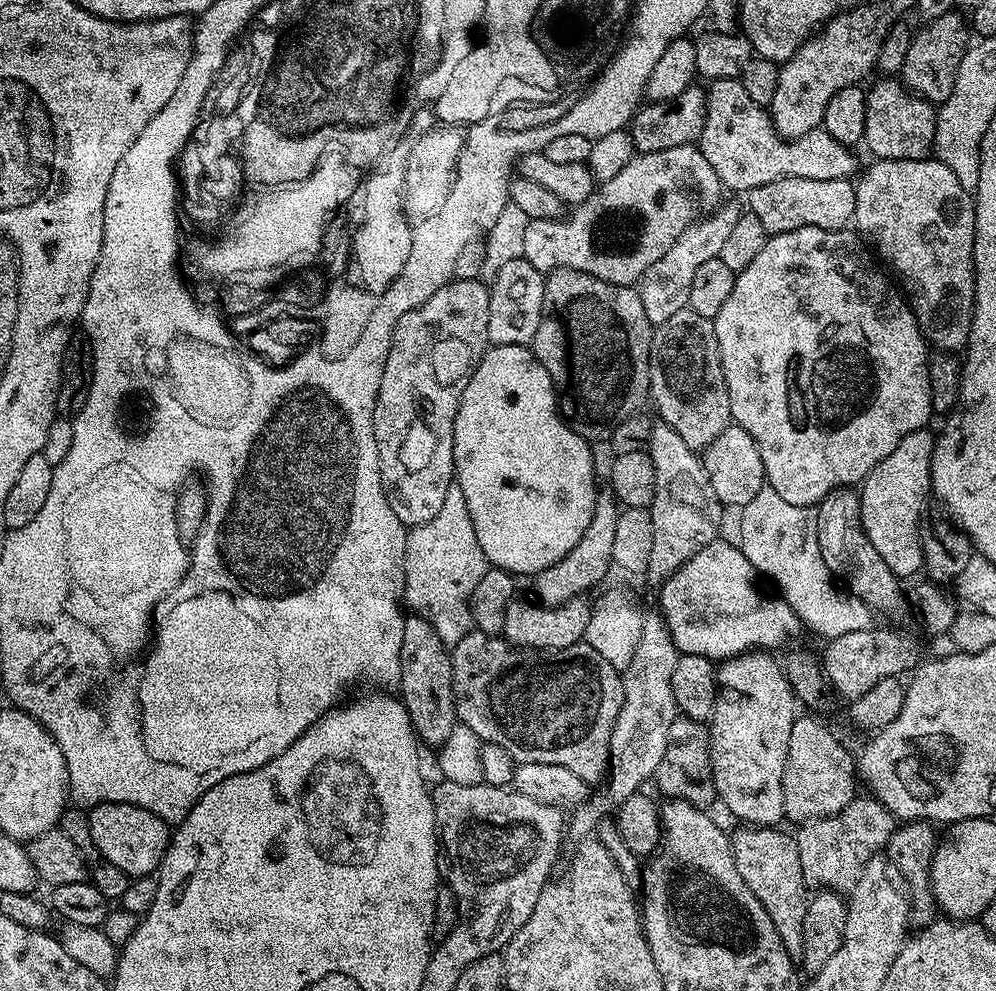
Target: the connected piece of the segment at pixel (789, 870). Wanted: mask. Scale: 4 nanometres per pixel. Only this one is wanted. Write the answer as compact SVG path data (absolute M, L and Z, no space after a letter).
M740 826L730 836L732 857L734 866L738 866L738 874L742 874L742 882L750 886L754 898L758 898L766 914L770 914L770 922L774 922L774 930L778 930L782 946L786 946L793 962L799 962L802 958L802 922L806 918L810 896L802 878L802 858L798 858L796 841L780 830L776 826Z

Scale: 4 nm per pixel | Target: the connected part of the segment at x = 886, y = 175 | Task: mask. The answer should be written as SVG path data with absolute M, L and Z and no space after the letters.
M877 159L859 173L856 186L855 231L875 251L879 259L900 275L903 295L912 306L918 326L933 349L956 354L968 347L972 325L972 299L976 285L974 272L974 230L976 229L976 201L973 193L962 190L958 178L942 161Z

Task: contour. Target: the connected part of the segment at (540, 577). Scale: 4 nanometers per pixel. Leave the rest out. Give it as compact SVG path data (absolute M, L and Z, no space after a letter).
M597 495L590 526L586 526L582 538L578 538L578 546L574 546L574 550L570 550L566 558L554 562L554 566L546 566L546 570L535 573L535 599L539 603L546 605L547 608L560 606L574 598L588 594L591 588L599 589L605 583L603 580L608 576L608 568L613 567L614 533L618 526L620 513L621 509L617 501L611 495Z

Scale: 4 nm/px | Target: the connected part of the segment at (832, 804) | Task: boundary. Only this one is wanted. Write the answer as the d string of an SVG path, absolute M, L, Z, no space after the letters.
M797 715L794 726L790 726L790 742L786 754L786 766L782 778L782 802L785 817L793 820L796 826L806 824L810 820L821 820L827 816L838 814L850 801L858 795L858 768L854 756L844 749L844 744L824 724L819 724L812 716Z

